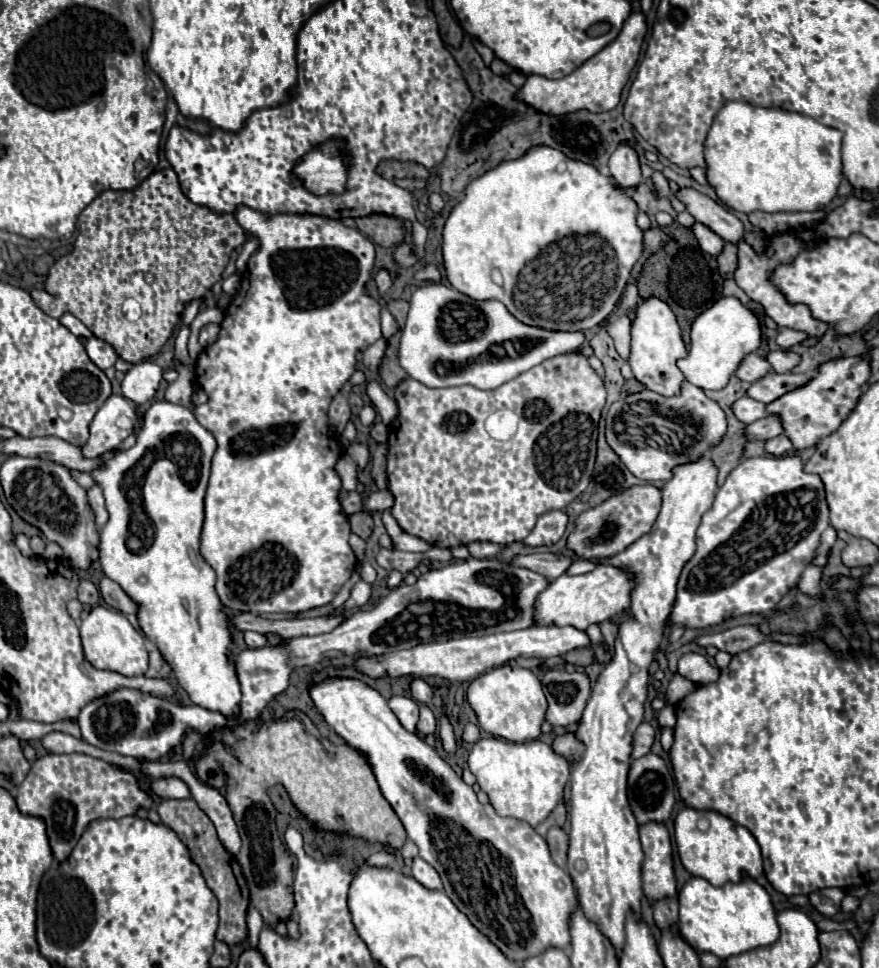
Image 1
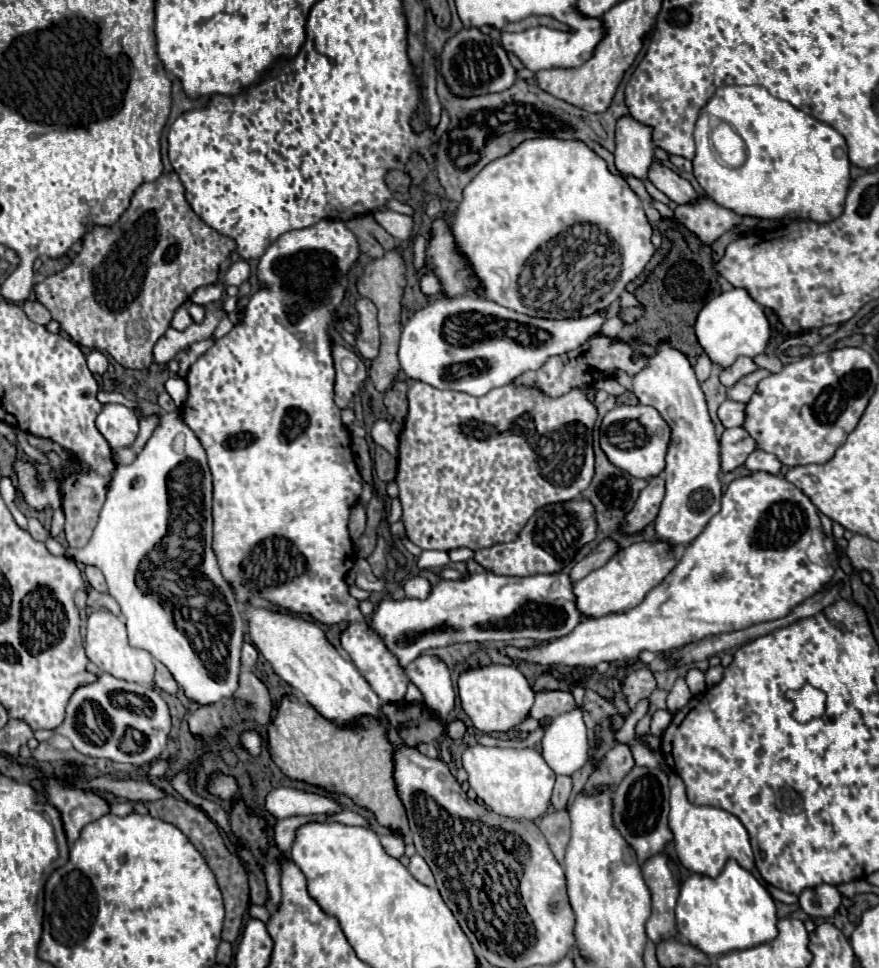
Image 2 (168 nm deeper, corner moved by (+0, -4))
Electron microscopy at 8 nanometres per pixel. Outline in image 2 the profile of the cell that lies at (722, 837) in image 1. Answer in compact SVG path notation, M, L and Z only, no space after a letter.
M670 774L670 790L672 794L670 794L670 818L668 820L670 820L670 830L674 834L676 854L684 868L696 874L718 876L718 872L722 872L728 858L738 860L738 864L742 864L746 870L754 868L754 856L752 856L752 848L748 842L748 832L734 814L714 808L714 806L690 804L684 792L684 784L678 774Z

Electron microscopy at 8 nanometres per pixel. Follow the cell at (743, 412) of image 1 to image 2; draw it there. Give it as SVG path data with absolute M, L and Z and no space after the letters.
M726 400L720 404L718 408L718 418L722 422L724 428L732 428L732 426L742 426L742 420L746 418L744 414L744 404L738 404L734 400Z

